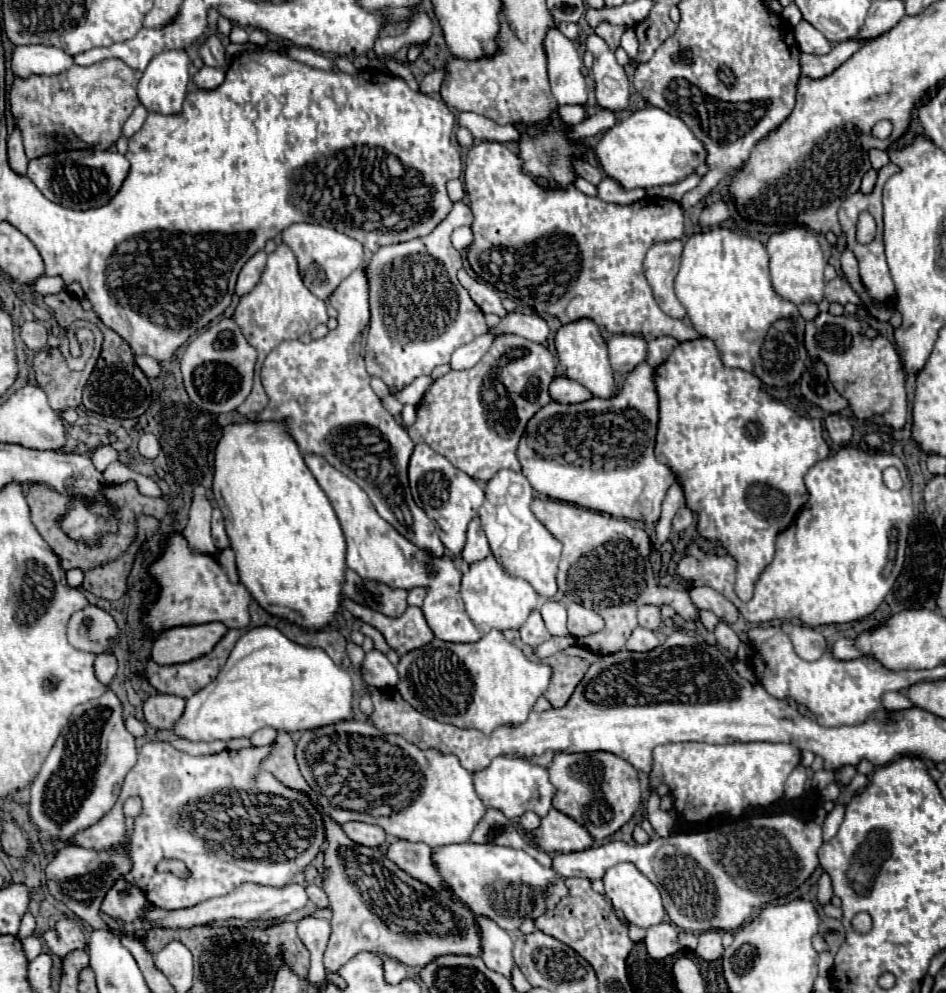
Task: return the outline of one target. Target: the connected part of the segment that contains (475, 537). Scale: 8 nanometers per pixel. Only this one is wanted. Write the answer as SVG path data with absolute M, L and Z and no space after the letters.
M472 518L472 522L468 524L468 540L466 540L466 546L462 550L462 558L472 564L472 562L478 562L482 558L486 558L490 554L490 546L488 546L488 540L484 536L484 530L480 526L480 518Z

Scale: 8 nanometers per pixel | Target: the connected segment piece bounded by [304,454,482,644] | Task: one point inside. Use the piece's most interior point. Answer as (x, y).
(376, 551)

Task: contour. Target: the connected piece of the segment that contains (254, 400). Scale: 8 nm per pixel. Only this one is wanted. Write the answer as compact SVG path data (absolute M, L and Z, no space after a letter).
M280 244L278 250L268 256L266 270L262 272L262 278L256 284L256 288L250 294L240 298L234 318L240 324L246 340L260 352L258 362L256 362L254 388L252 388L250 396L238 406L238 414L250 418L250 414L260 412L268 404L268 396L260 384L260 366L262 366L264 358L268 356L268 352L272 352L284 340L298 340L302 334L312 332L318 324L326 324L328 314L326 314L326 302L320 300L318 296L314 296L302 284L302 278L298 276L298 266L296 266L296 260L294 260L294 254L290 252L290 248L286 248L286 244Z

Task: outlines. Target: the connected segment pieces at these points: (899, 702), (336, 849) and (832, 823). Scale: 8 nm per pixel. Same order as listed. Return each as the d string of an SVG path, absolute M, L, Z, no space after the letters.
M886 692L886 696L882 696L882 704L888 712L896 712L896 710L906 710L912 708L914 704L906 698L904 692Z
M326 816L326 840L328 848L324 850L324 890L330 900L332 910L332 936L330 944L324 952L324 970L326 974L338 972L340 966L344 966L354 954L368 950L368 952L380 952L390 958L400 960L408 966L424 968L426 964L434 962L440 956L480 956L482 954L482 936L478 922L474 914L458 904L452 902L452 898L446 892L438 892L420 880L412 878L404 870L400 870L392 860L388 860L386 854L382 854L378 848L366 848L356 842L352 842L344 830L334 824Z
M836 806L836 808L826 816L824 826L822 826L822 838L824 838L824 842L828 842L828 840L832 840L832 838L836 836L840 822L842 822L842 806Z

